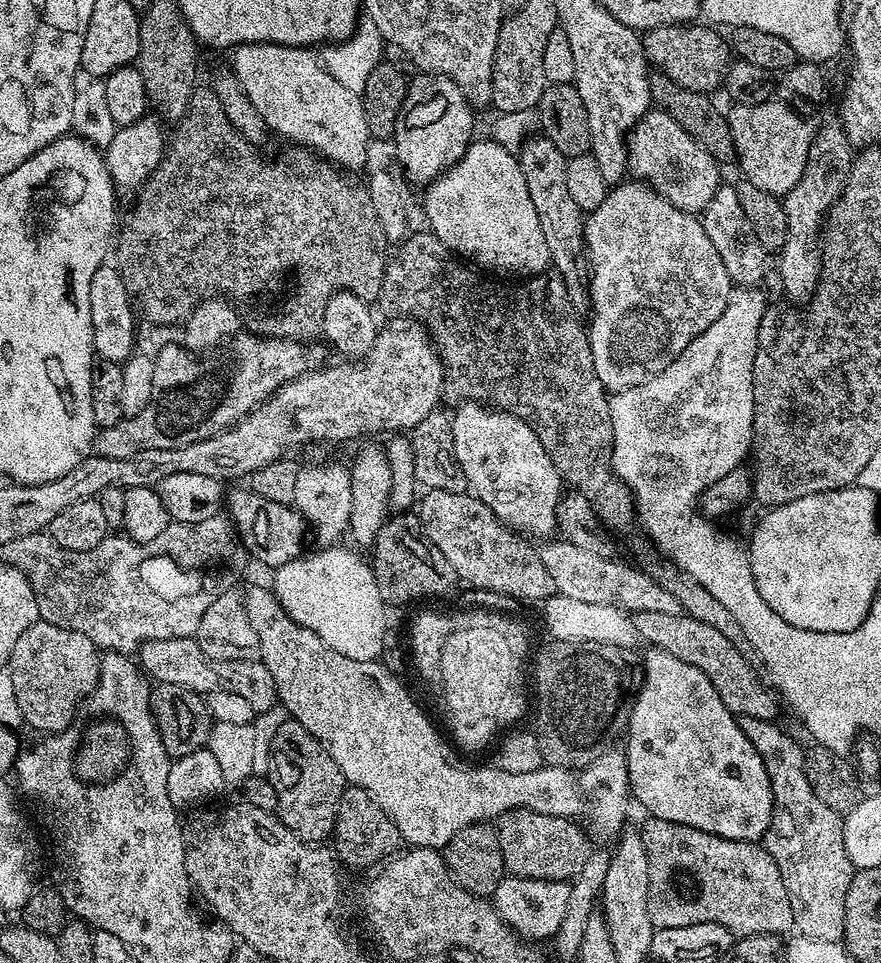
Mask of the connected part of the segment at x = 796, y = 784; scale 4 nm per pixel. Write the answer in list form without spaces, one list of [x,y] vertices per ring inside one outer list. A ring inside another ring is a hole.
[[[749,716],[739,717],[739,721],[742,734],[746,734],[754,750],[758,750],[766,766],[766,774],[770,778],[772,817],[762,843],[782,874],[782,882],[788,891],[794,914],[795,931],[801,936],[822,942],[839,941],[844,934],[846,890],[850,890],[850,882],[854,875],[850,854],[846,854],[841,813],[830,810],[830,806],[826,806],[826,802],[822,802],[822,798],[814,794],[814,786],[810,786],[810,778],[806,778],[805,749],[800,748],[799,742],[790,733],[783,732],[778,726],[779,723]]]

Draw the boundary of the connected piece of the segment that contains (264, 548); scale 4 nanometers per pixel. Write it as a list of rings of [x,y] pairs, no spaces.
[[[251,487],[236,488],[227,493],[226,515],[236,526],[236,533],[248,551],[249,557],[260,564],[265,564],[269,570],[275,570],[291,560],[301,559],[300,551],[304,548],[306,540],[306,521],[295,507],[270,502],[262,498]]]

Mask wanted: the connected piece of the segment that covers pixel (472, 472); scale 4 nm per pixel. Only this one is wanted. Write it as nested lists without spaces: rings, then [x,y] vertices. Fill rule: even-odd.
[[[464,402],[457,408],[460,409],[456,416],[451,417],[454,450],[468,479],[469,489],[499,520],[519,533],[529,537],[555,533],[562,477],[538,434],[509,412],[475,402]]]

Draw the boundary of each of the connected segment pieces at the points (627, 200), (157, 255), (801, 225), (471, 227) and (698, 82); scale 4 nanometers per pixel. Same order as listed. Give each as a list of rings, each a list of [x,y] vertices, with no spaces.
[[[625,179],[609,191],[598,210],[587,213],[584,242],[590,265],[590,300],[592,296],[592,325],[589,323],[586,331],[592,347],[594,366],[598,370],[605,370],[611,364],[632,364],[632,372],[636,378],[657,376],[662,370],[666,370],[666,366],[670,366],[670,362],[674,362],[674,358],[678,358],[678,354],[682,354],[682,350],[686,350],[686,346],[690,346],[690,342],[694,342],[694,338],[698,338],[698,334],[702,334],[710,326],[714,326],[718,318],[722,318],[734,285],[730,274],[726,274],[726,266],[722,266],[722,258],[718,258],[718,250],[714,250],[714,242],[710,242],[710,234],[706,234],[703,223],[693,213],[678,210],[678,206],[671,204],[663,194],[643,180]]]
[[[197,90],[197,91],[195,91],[195,92],[193,92],[193,94],[192,94],[192,101],[191,101],[191,102],[190,102],[190,103],[188,103],[188,114],[187,114],[187,116],[185,116],[185,117],[184,117],[184,119],[183,119],[183,120],[181,120],[181,121],[179,121],[179,124],[178,124],[178,127],[177,127],[177,128],[180,128],[180,129],[178,129],[178,130],[177,130],[177,132],[176,132],[176,137],[174,137],[174,138],[173,138],[173,140],[172,140],[172,137],[171,137],[171,140],[170,140],[170,143],[169,143],[169,144],[168,144],[168,145],[167,145],[167,148],[166,148],[166,151],[165,151],[165,153],[164,153],[164,157],[163,157],[163,158],[162,158],[162,159],[160,159],[160,165],[158,165],[158,167],[157,167],[157,168],[156,168],[156,169],[155,169],[155,170],[154,170],[154,171],[153,171],[153,172],[152,172],[152,173],[151,173],[151,174],[150,174],[150,178],[149,178],[149,179],[148,179],[148,180],[147,180],[147,181],[146,181],[146,182],[145,182],[145,184],[144,184],[144,185],[142,185],[142,187],[140,187],[140,190],[139,190],[139,192],[137,192],[137,193],[135,193],[135,196],[134,196],[134,200],[136,200],[136,205],[134,205],[134,206],[133,206],[133,208],[132,208],[132,213],[130,213],[130,214],[129,214],[129,216],[128,216],[128,217],[126,217],[126,218],[125,218],[125,220],[124,220],[124,217],[123,217],[123,220],[122,220],[122,223],[121,223],[121,224],[120,224],[120,225],[119,225],[119,228],[118,228],[118,240],[119,240],[119,236],[120,236],[120,261],[118,261],[118,267],[119,267],[119,269],[120,269],[120,273],[122,273],[122,275],[124,275],[124,280],[125,280],[125,281],[126,281],[126,283],[127,283],[127,284],[128,284],[128,290],[129,290],[129,292],[131,292],[131,293],[132,293],[132,295],[133,295],[133,297],[134,297],[134,300],[135,300],[135,303],[136,303],[136,304],[137,304],[137,305],[138,305],[138,308],[139,308],[139,311],[140,311],[140,312],[141,312],[141,313],[142,313],[142,316],[143,316],[143,312],[142,312],[142,311],[144,311],[144,316],[145,316],[145,318],[146,318],[146,319],[148,319],[148,320],[149,320],[149,322],[150,322],[150,323],[152,323],[152,324],[176,324],[176,323],[178,323],[178,324],[177,324],[177,325],[179,325],[179,324],[180,324],[180,323],[181,323],[181,322],[184,322],[184,321],[187,321],[187,319],[188,319],[188,316],[189,316],[189,314],[191,314],[191,313],[192,313],[192,312],[193,312],[193,311],[194,311],[194,309],[195,309],[195,308],[196,308],[196,305],[197,305],[197,304],[199,304],[199,302],[200,302],[200,301],[202,301],[202,300],[204,300],[204,299],[205,299],[205,297],[207,297],[207,296],[208,296],[208,295],[209,295],[209,294],[219,294],[219,295],[220,295],[220,296],[221,296],[221,297],[224,297],[224,298],[227,298],[227,299],[228,299],[228,300],[229,300],[229,301],[232,301],[232,302],[235,302],[235,303],[236,303],[236,304],[237,304],[237,305],[238,305],[238,308],[239,308],[239,311],[240,311],[240,312],[241,312],[241,313],[242,313],[242,316],[243,316],[243,319],[244,319],[244,320],[245,320],[245,321],[247,321],[247,319],[248,319],[248,320],[249,320],[249,322],[250,322],[250,323],[252,323],[252,324],[256,324],[256,328],[255,328],[255,327],[254,327],[254,332],[255,332],[255,335],[258,335],[258,336],[267,336],[267,337],[269,337],[269,338],[279,338],[279,339],[282,339],[282,340],[298,340],[298,341],[301,341],[301,342],[309,342],[309,341],[308,341],[308,340],[312,340],[312,339],[314,339],[314,338],[315,338],[315,336],[316,336],[316,335],[317,335],[317,336],[318,336],[318,337],[319,337],[319,336],[320,336],[320,335],[321,335],[321,333],[323,333],[323,330],[324,330],[324,328],[323,328],[323,315],[324,315],[324,314],[325,314],[325,313],[326,313],[326,306],[327,306],[327,303],[328,303],[328,302],[330,302],[330,300],[331,300],[331,298],[332,298],[332,296],[333,296],[333,295],[335,295],[335,294],[336,294],[336,293],[337,293],[337,292],[339,292],[339,291],[341,291],[341,290],[343,290],[343,291],[345,291],[345,292],[349,292],[349,293],[352,293],[352,294],[354,294],[354,295],[357,295],[357,296],[358,296],[358,298],[360,298],[360,299],[362,299],[362,300],[364,300],[364,301],[367,301],[367,302],[372,302],[372,301],[375,301],[375,300],[376,300],[376,299],[377,299],[377,297],[379,297],[379,295],[380,295],[380,291],[381,291],[381,290],[382,290],[382,282],[383,282],[383,281],[384,281],[384,271],[385,271],[385,270],[386,270],[386,269],[388,269],[388,261],[389,261],[389,259],[390,259],[390,245],[389,245],[389,242],[388,242],[388,239],[387,239],[387,238],[386,238],[386,234],[382,234],[382,226],[381,226],[381,224],[380,224],[380,223],[378,223],[378,214],[377,214],[377,213],[376,213],[376,212],[375,212],[375,210],[374,210],[374,202],[370,202],[370,194],[369,194],[369,193],[368,193],[368,190],[367,190],[367,187],[365,187],[365,185],[364,185],[364,184],[363,184],[363,183],[360,183],[360,184],[351,184],[351,182],[350,182],[350,181],[348,181],[348,180],[347,180],[347,178],[346,178],[346,177],[344,177],[344,176],[347,176],[347,175],[345,175],[345,173],[344,173],[344,172],[343,172],[343,171],[341,171],[341,169],[340,169],[340,168],[339,168],[339,167],[336,167],[336,166],[333,166],[333,165],[332,165],[332,164],[331,164],[331,163],[329,163],[329,161],[327,161],[327,160],[325,160],[325,159],[323,159],[323,158],[312,158],[312,159],[316,159],[316,160],[308,160],[308,161],[306,161],[306,162],[305,162],[305,164],[271,164],[271,162],[270,162],[270,161],[268,161],[268,160],[263,160],[263,158],[262,158],[262,157],[260,157],[260,156],[259,156],[259,154],[258,154],[258,153],[256,153],[256,152],[259,152],[259,151],[258,151],[258,148],[257,148],[257,145],[254,145],[254,144],[251,144],[251,143],[250,143],[250,142],[246,142],[246,138],[242,138],[242,134],[238,134],[238,130],[234,130],[234,126],[230,126],[230,118],[226,118],[226,110],[222,110],[222,102],[218,102],[218,98],[217,98],[217,97],[216,97],[216,96],[215,96],[215,94],[214,94],[214,93],[213,93],[213,92],[211,92],[211,91],[210,91],[210,90],[204,90],[204,92],[203,92],[203,90]]]
[[[835,123],[828,124],[815,133],[802,178],[799,179],[798,185],[782,198],[783,210],[786,211],[787,236],[780,249],[780,278],[787,296],[794,296],[801,301],[809,299],[820,283],[823,222],[829,209],[844,192],[854,159],[851,139],[844,131],[843,125]]]
[[[477,139],[469,144],[466,154],[443,176],[427,185],[424,196],[424,212],[428,215],[427,227],[457,257],[479,266],[493,268],[496,272],[513,272],[516,278],[531,278],[549,271],[552,259],[542,226],[538,222],[538,210],[530,202],[530,190],[526,188],[526,178],[520,169],[520,161],[512,156],[505,145],[497,140]]]
[[[666,24],[647,29],[641,44],[649,65],[666,73],[680,88],[708,94],[723,83],[724,73],[732,61],[732,49],[713,27],[698,25]]]

